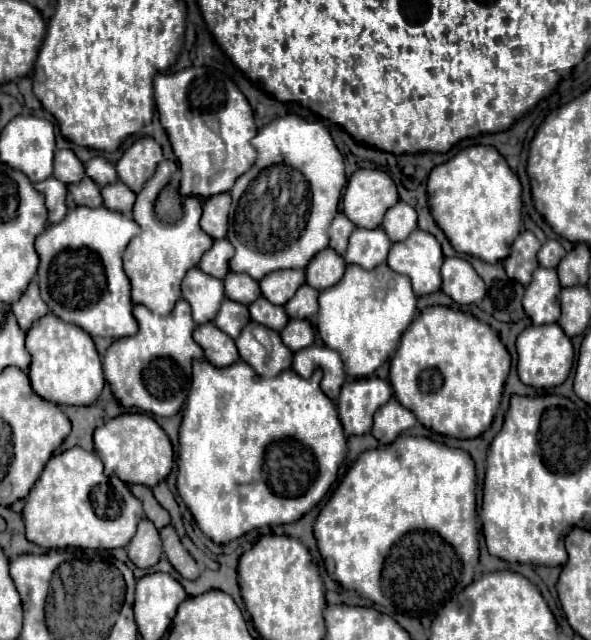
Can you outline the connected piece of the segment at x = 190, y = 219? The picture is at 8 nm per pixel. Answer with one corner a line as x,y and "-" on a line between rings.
163,160
155,176
143,186
143,192
137,194
137,202
133,206
133,220
139,224
141,234
129,242
123,254
123,270
131,280
131,300
135,304
147,306
153,314
159,316
167,316
167,312
171,312
175,302
181,298
181,280
185,272
195,268
203,252
207,252
207,248
211,248
213,244
213,240
199,228
201,202
193,196
185,198
183,216
175,224
157,224
157,216
153,210
155,198
165,188
173,172
175,162

